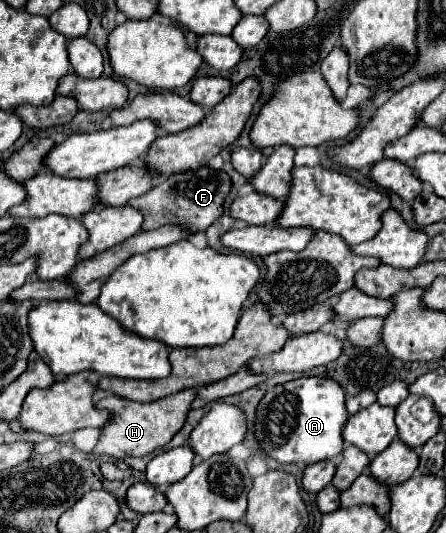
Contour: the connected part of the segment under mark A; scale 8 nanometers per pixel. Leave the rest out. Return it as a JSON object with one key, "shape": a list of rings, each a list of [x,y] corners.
{"shape":[[[302,376],[298,380],[270,388],[256,408],[254,436],[258,448],[278,464],[314,464],[330,460],[342,452],[342,426],[348,420],[344,390],[330,378]]]}

